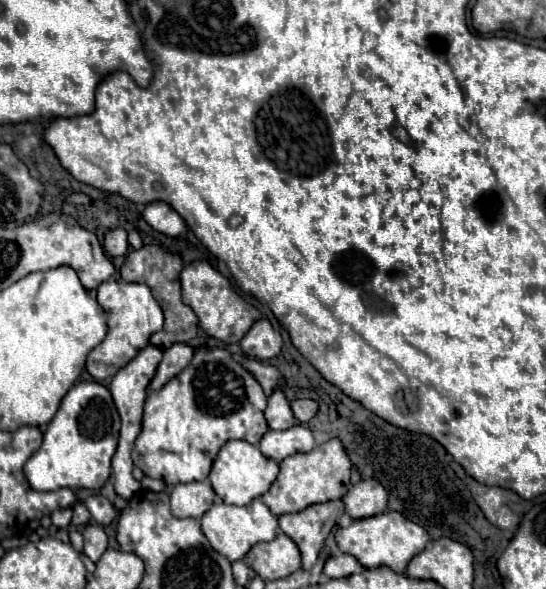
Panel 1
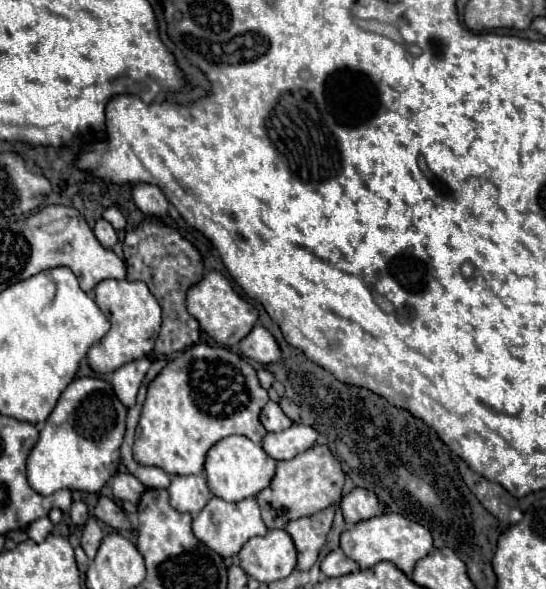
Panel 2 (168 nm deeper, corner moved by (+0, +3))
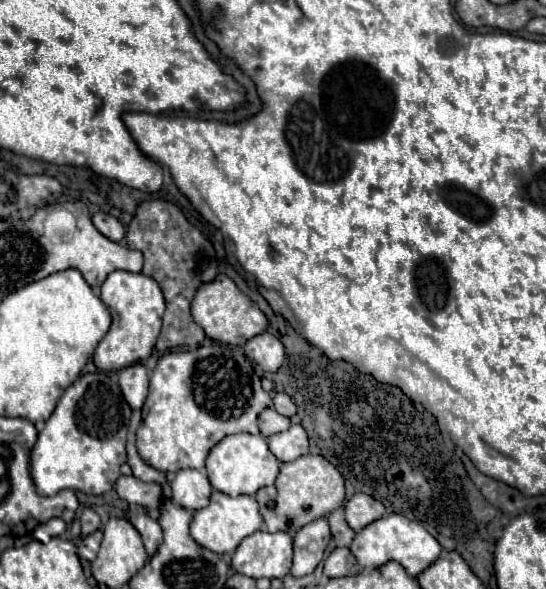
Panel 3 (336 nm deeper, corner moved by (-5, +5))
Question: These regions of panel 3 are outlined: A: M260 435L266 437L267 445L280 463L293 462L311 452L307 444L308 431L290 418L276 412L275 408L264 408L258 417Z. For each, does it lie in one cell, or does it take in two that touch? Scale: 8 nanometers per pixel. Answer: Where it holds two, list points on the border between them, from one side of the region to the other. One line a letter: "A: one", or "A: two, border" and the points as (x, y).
A: two, border (293, 424), (283, 431), (272, 433), (266, 437)

